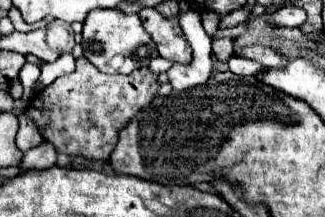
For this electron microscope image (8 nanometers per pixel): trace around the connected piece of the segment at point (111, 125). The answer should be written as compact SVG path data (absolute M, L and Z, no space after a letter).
M79 58L77 60L77 70L73 74L65 74L65 76L57 78L53 84L45 86L43 90L39 90L33 96L33 100L27 108L27 114L37 124L43 138L47 142L55 144L57 152L83 156L87 160L107 160L111 150L115 148L115 144L119 140L119 132L135 118L135 114L141 108L145 108L155 98L157 90L159 90L157 76L149 68L139 68L135 72L127 74L127 76L123 76L123 74L103 74L87 58Z

